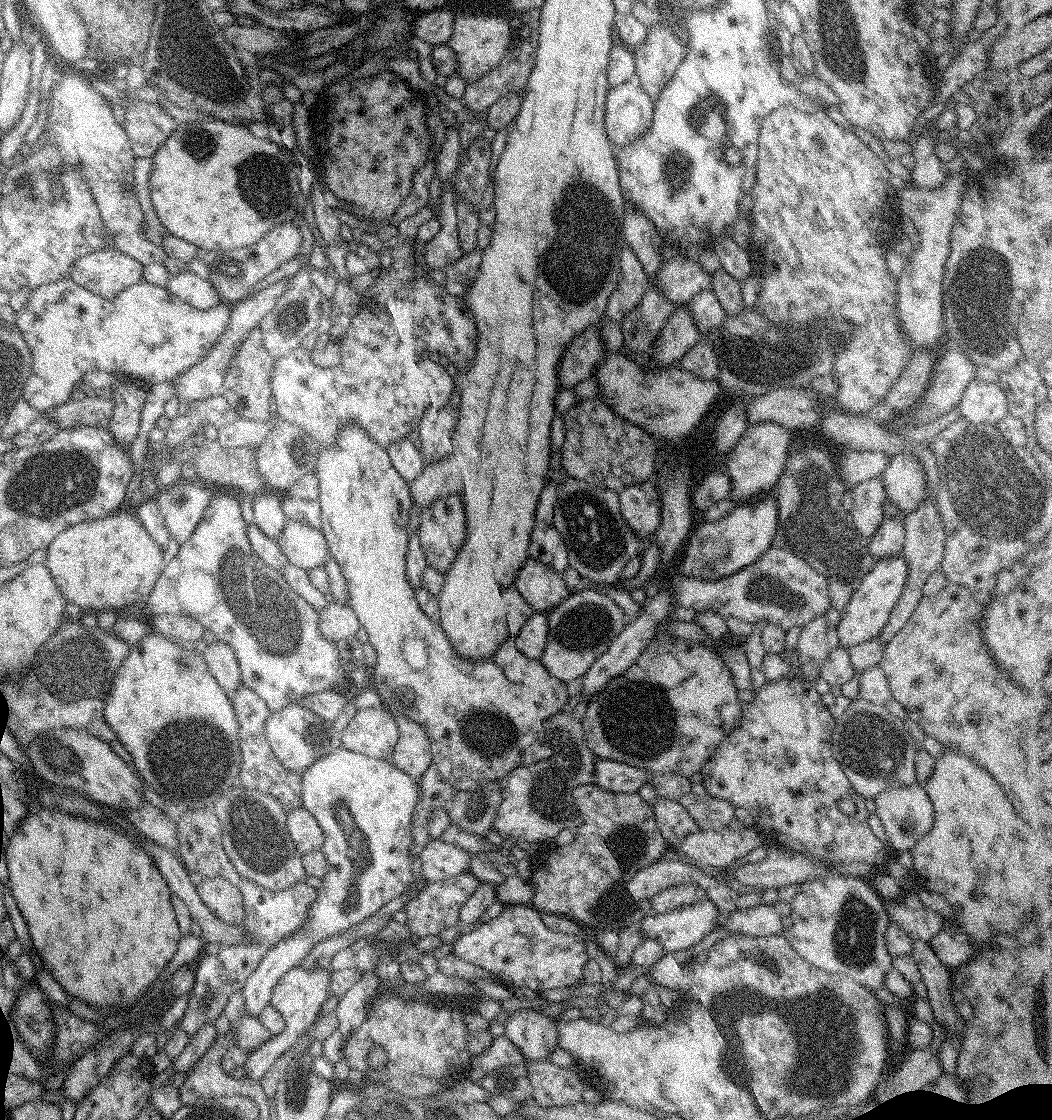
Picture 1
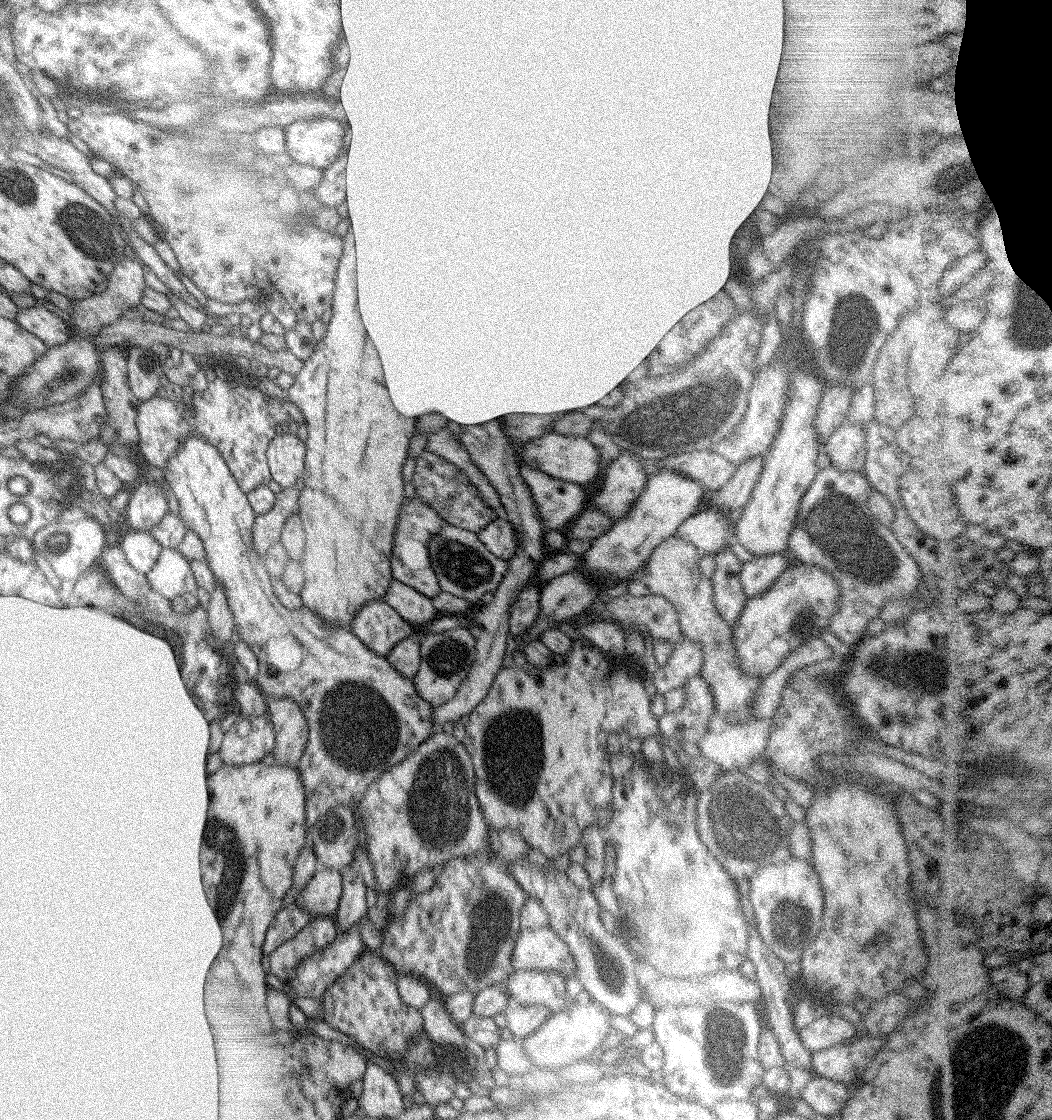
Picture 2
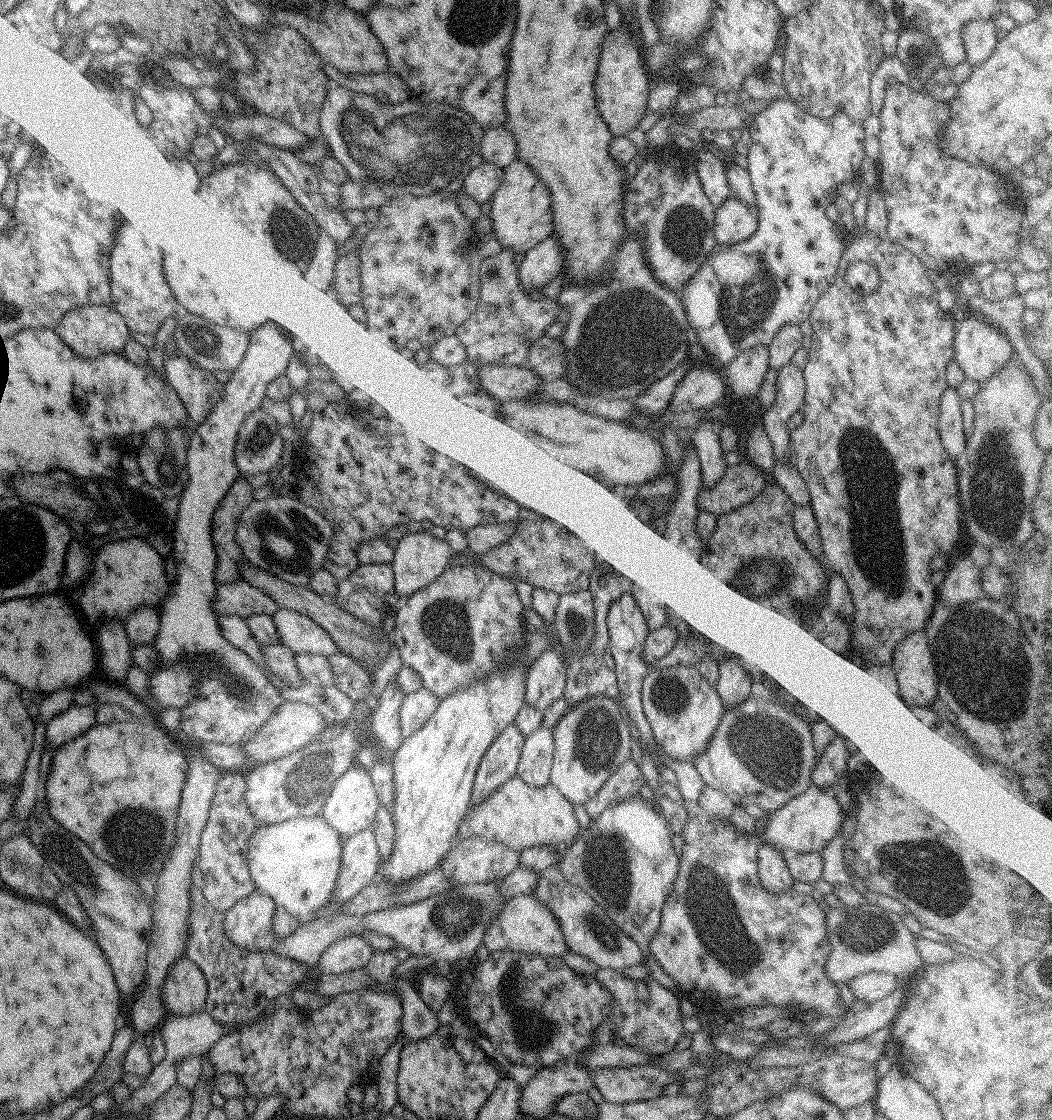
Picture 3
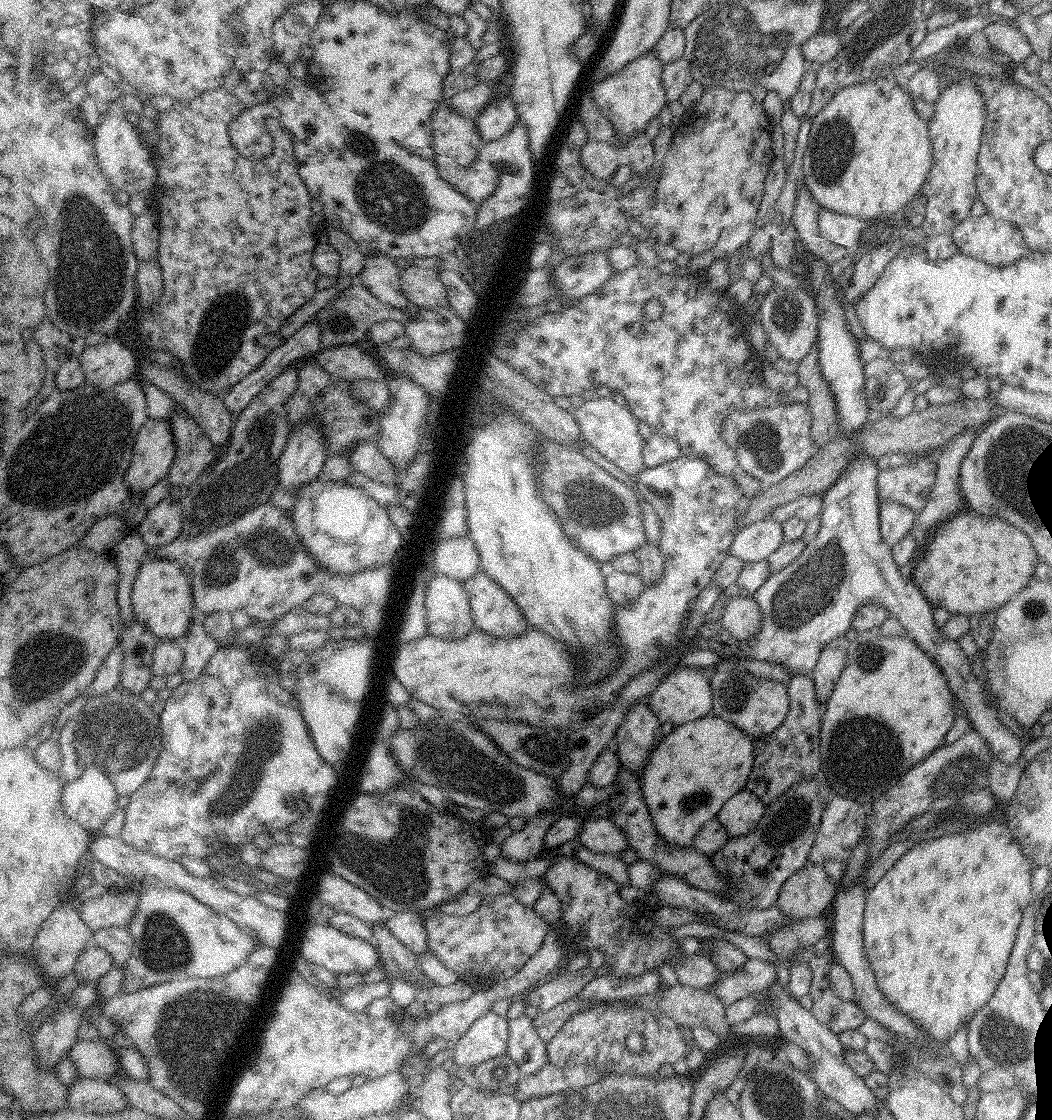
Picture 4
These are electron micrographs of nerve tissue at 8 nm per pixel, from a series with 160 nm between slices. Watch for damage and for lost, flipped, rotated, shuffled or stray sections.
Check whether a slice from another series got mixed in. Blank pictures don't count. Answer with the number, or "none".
none

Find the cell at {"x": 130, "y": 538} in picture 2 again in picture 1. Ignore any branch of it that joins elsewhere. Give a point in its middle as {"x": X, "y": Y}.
{"x": 269, "y": 516}

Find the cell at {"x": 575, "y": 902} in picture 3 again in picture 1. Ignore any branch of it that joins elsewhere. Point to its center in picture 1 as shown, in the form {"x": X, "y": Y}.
{"x": 671, "y": 786}

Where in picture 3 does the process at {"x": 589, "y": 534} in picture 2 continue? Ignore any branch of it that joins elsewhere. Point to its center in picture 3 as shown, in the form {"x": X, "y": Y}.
{"x": 657, "y": 645}

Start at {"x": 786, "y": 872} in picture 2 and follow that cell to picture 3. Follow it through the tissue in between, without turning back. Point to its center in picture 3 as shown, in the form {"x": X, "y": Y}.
{"x": 872, "y": 987}

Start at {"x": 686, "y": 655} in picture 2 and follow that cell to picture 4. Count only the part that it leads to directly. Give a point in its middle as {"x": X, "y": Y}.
{"x": 198, "y": 647}

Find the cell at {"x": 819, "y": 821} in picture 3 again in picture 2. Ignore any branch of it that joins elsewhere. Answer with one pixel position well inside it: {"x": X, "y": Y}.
{"x": 791, "y": 613}

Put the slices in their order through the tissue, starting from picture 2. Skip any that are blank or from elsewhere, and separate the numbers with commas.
2, 1, 4, 3

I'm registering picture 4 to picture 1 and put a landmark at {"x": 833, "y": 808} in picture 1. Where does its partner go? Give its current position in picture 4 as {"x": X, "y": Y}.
{"x": 175, "y": 802}

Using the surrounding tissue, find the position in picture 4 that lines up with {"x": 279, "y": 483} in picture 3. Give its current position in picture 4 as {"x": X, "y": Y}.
{"x": 762, "y": 380}

